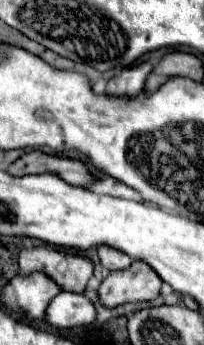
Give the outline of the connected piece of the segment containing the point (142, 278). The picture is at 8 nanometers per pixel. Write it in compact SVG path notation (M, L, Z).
M134 261L128 271L112 271L98 289L104 307L116 307L132 301L154 301L162 279L144 261Z

